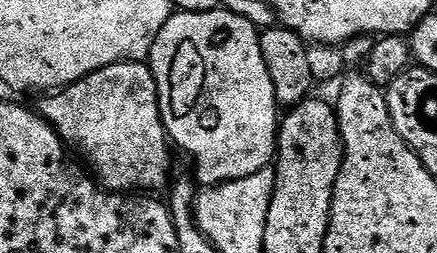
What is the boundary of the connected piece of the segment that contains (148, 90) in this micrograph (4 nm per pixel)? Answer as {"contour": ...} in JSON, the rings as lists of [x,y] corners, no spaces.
{"contour":[[[147,62],[115,63],[103,67],[68,87],[45,94],[41,99],[44,100],[38,106],[39,114],[73,152],[81,151],[88,158],[87,166],[94,172],[101,187],[121,193],[160,193],[156,191],[163,192],[169,186],[173,178],[173,148],[160,116],[158,89]]]}

